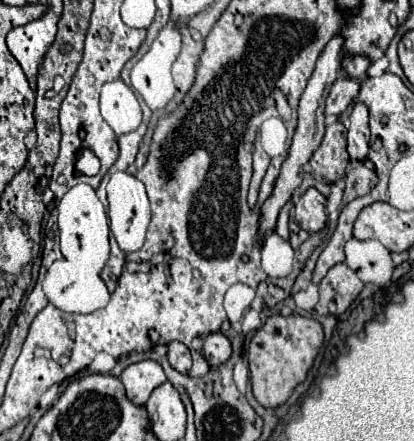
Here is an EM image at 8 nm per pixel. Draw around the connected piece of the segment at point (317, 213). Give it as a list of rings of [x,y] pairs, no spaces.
[[[310,187],[294,205],[294,221],[308,233],[316,233],[326,225],[326,197]]]

